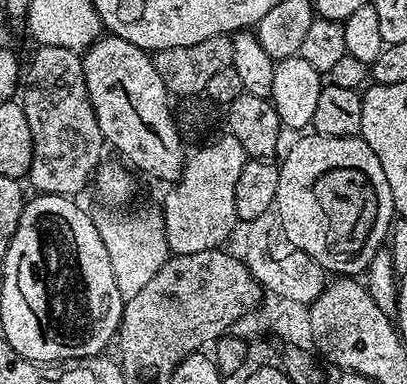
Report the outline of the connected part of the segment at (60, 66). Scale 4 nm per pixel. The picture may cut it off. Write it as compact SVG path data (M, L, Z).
M40 45L29 67L27 82L32 85L20 97L20 102L26 118L28 127L32 132L33 159L27 178L30 179L34 191L39 194L65 195L76 197L87 185L88 179L93 178L97 172L104 148L105 139L100 133L99 123L96 121L95 111L92 109L90 98L87 95L87 85L84 81L82 58L77 53L66 47Z

